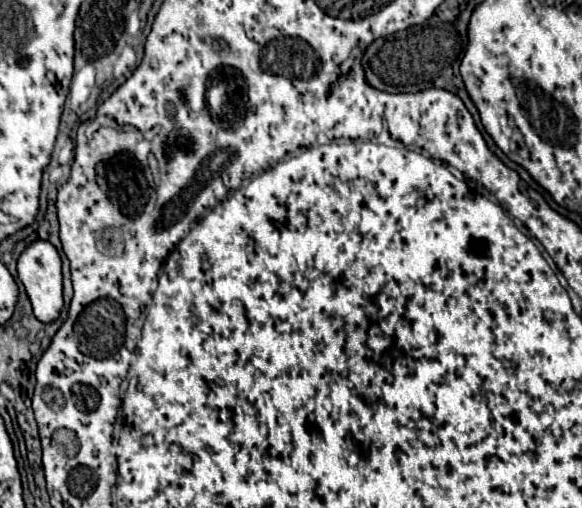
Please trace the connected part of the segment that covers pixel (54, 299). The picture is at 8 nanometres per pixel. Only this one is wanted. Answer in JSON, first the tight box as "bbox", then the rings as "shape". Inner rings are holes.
{"bbox":[17,239,63,323],"shape":[[[43,239],[33,241],[21,253],[19,263],[17,263],[17,273],[19,273],[19,279],[25,285],[25,291],[27,291],[29,299],[31,299],[35,317],[39,321],[43,321],[43,323],[53,321],[59,315],[61,307],[63,307],[63,295],[61,295],[63,293],[63,285],[61,285],[61,257],[59,257],[57,249],[49,241],[43,241]]]}

